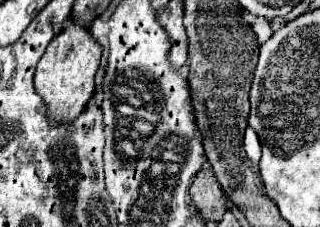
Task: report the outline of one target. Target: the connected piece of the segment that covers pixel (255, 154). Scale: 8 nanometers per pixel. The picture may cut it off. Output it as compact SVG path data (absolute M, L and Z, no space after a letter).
M251 127L245 131L243 144L247 157L249 157L253 163L258 164L259 159L261 159L261 143L257 133L253 133Z

